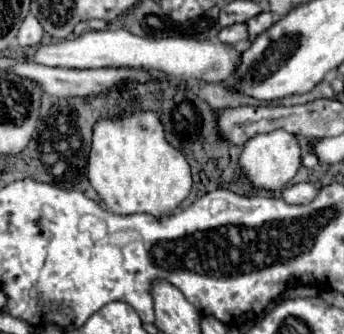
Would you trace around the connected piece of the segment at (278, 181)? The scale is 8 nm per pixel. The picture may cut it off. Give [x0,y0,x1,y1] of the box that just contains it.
[239,130,301,190]

